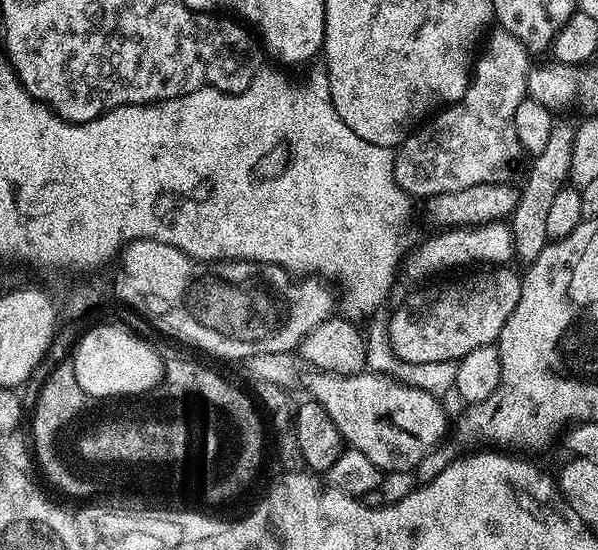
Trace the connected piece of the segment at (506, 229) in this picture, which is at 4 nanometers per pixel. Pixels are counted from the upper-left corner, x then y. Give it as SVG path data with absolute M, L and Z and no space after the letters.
M506 220L493 221L484 225L473 225L461 229L444 229L436 232L436 237L423 241L415 250L406 254L401 265L402 276L415 283L423 283L434 273L443 273L446 269L455 269L458 265L471 265L474 261L484 261L487 267L503 267L507 260L515 257L515 244L510 224Z

